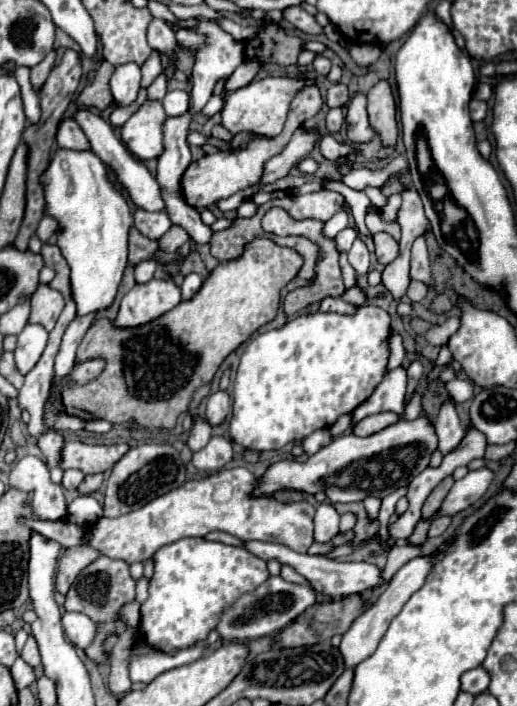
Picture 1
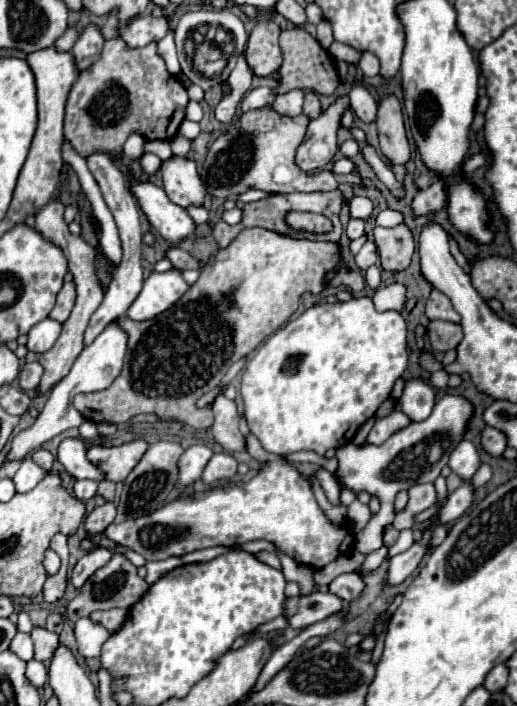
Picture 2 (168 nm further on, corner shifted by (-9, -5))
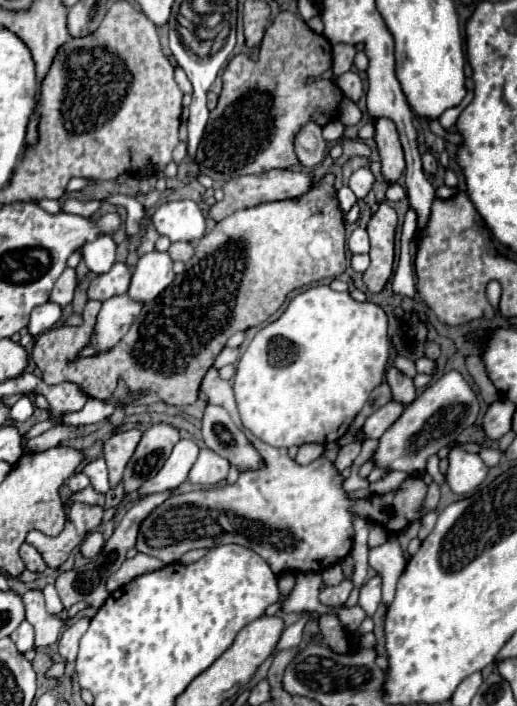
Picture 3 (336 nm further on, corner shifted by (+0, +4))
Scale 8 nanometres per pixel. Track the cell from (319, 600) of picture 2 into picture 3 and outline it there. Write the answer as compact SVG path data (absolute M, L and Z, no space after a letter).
M343 580L339 586L325 586L319 592L319 600L321 600L321 604L327 604L327 606L343 604L347 600L351 588L353 588L351 580Z

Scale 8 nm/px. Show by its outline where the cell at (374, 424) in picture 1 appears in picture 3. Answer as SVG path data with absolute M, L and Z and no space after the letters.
M389 402L385 404L383 408L379 408L377 412L373 412L367 420L365 420L365 426L363 426L363 432L367 438L379 438L401 414L403 414L405 406L399 404L399 402Z

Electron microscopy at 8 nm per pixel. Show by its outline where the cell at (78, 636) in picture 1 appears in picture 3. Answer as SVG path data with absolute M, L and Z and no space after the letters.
M83 618L83 620L79 620L79 622L73 624L73 626L69 626L69 628L63 632L63 636L61 636L61 640L59 640L59 652L61 652L61 656L65 656L67 662L71 662L71 660L77 658L79 640L81 640L81 636L87 632L87 628L89 628L89 620Z

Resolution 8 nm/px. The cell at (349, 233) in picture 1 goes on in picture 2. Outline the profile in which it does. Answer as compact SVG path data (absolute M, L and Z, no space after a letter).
M350 217L350 221L348 221L348 227L346 227L346 233L348 233L348 237L350 239L358 239L362 233L364 233L364 219L352 219Z

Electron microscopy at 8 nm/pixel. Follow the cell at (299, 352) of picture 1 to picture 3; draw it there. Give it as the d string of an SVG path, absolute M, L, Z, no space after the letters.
M313 286L297 294L287 310L271 324L261 328L243 350L233 392L245 428L269 446L303 446L309 442L337 442L347 434L353 418L375 386L385 378L389 364L389 322L381 306L357 302L349 292L335 292L329 286Z

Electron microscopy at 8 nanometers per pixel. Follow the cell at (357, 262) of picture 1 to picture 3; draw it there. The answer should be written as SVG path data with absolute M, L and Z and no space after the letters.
M357 226L353 230L353 234L347 240L347 246L353 254L367 254L369 252L369 238L367 238L367 230Z

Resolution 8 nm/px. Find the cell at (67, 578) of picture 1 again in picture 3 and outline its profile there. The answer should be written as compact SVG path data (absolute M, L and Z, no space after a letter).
M91 532L91 534L85 538L85 542L81 544L81 554L83 554L83 558L95 558L95 556L101 552L103 544L105 544L105 540L103 540L101 532Z

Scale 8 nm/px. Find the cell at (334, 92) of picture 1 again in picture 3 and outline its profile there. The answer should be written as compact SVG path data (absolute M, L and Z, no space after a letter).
M339 119L331 120L331 122L323 128L322 134L324 140L327 140L327 144L333 144L333 142L337 142L339 138L343 137L344 125Z

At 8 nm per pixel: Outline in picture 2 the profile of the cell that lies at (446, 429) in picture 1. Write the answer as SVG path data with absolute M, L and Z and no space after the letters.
M462 441L458 447L456 447L456 451L452 451L452 455L450 455L450 469L462 479L462 481L466 481L466 483L470 483L472 481L472 477L474 477L474 473L478 471L478 467L480 467L480 455L478 455L478 451L476 451L476 447L470 443L470 441Z

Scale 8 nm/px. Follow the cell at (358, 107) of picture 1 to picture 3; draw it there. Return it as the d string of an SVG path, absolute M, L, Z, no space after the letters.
M347 72L347 74L343 74L343 76L337 80L337 86L339 86L339 90L343 92L343 96L349 98L349 100L353 100L353 102L357 102L357 100L361 98L361 94L363 94L363 82L361 82L361 78L359 78L357 72Z

